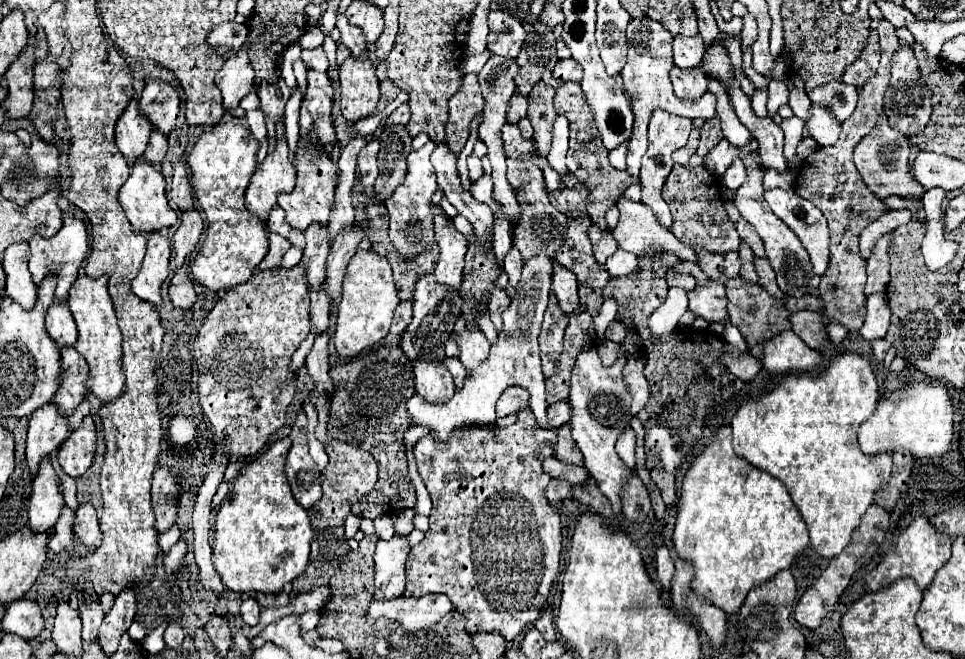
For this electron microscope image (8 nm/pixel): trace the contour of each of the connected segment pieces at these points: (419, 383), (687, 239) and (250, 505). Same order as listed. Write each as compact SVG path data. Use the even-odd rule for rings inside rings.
M413 362L415 372L415 394L425 402L441 404L449 402L455 394L453 378L443 364L437 362Z
M717 118L705 120L703 128L701 128L701 138L699 138L699 146L697 152L689 158L689 162L685 166L675 164L669 178L667 178L667 204L671 206L671 214L673 214L673 234L689 248L703 248L709 250L713 254L725 254L725 252L737 252L739 250L739 234L733 226L733 222L729 220L725 206L723 206L723 198L721 198L721 190L719 190L719 182L709 174L709 170L703 164L705 154L723 138L721 134L721 126L717 122Z
M287 436L269 446L257 460L249 460L247 468L233 480L229 500L217 511L212 561L223 584L233 592L281 592L309 564L313 530L307 510L295 502L283 472L289 446L291 438Z

